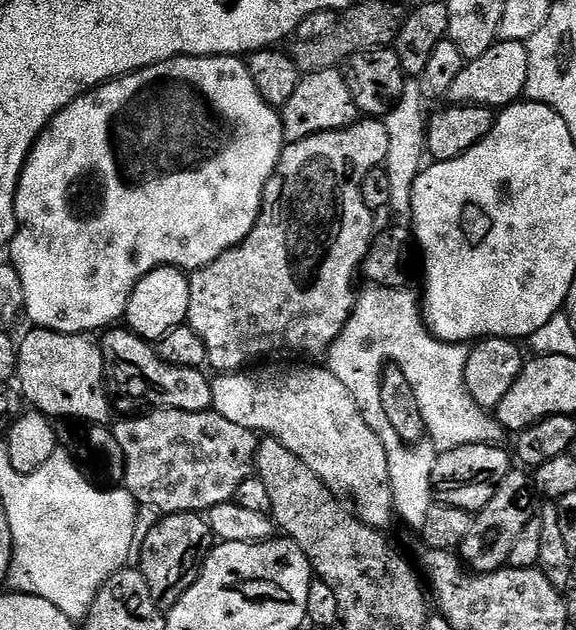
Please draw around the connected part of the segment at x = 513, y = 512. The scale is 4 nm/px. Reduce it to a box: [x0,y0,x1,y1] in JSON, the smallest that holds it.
[460,469,532,574]

